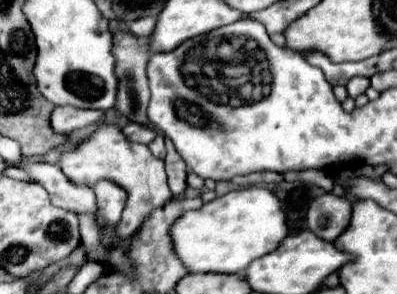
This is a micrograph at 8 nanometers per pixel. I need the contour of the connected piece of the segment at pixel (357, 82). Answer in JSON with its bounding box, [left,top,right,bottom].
[346,77,370,97]

